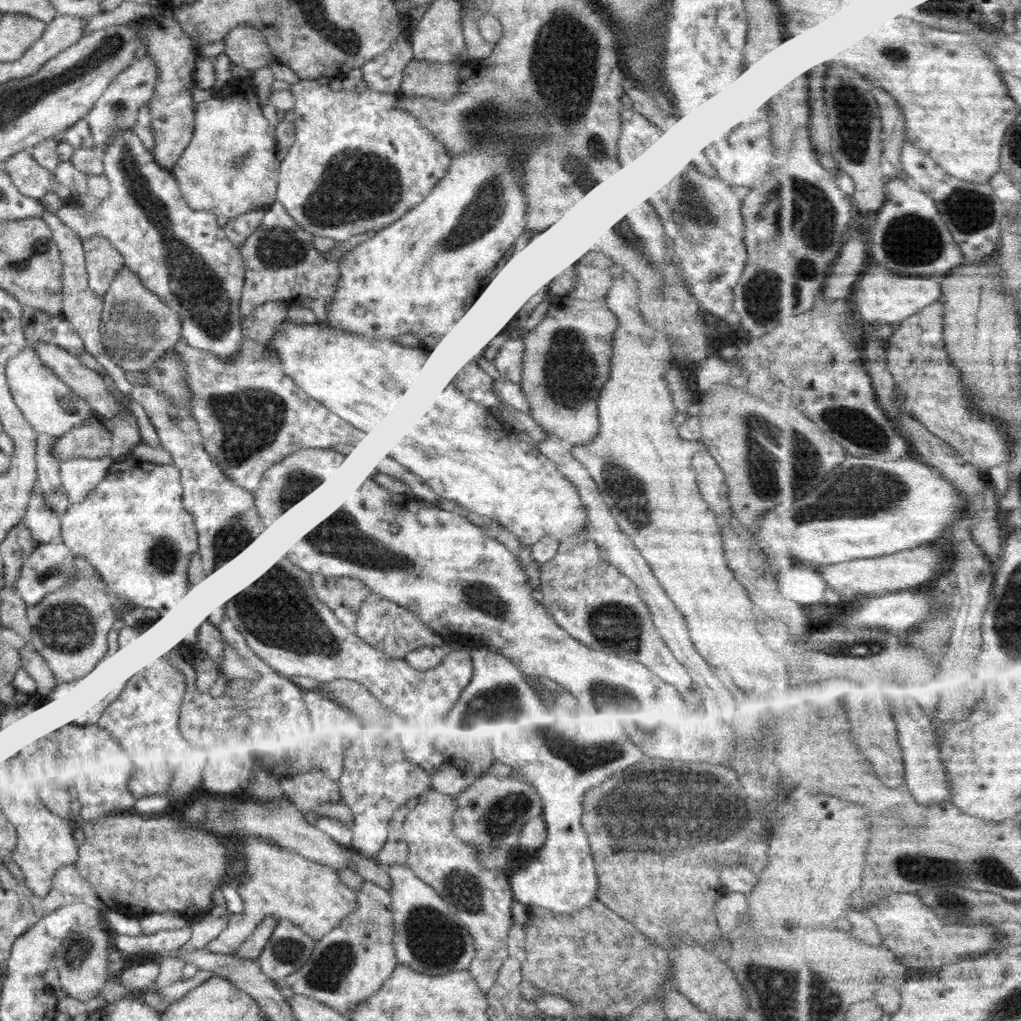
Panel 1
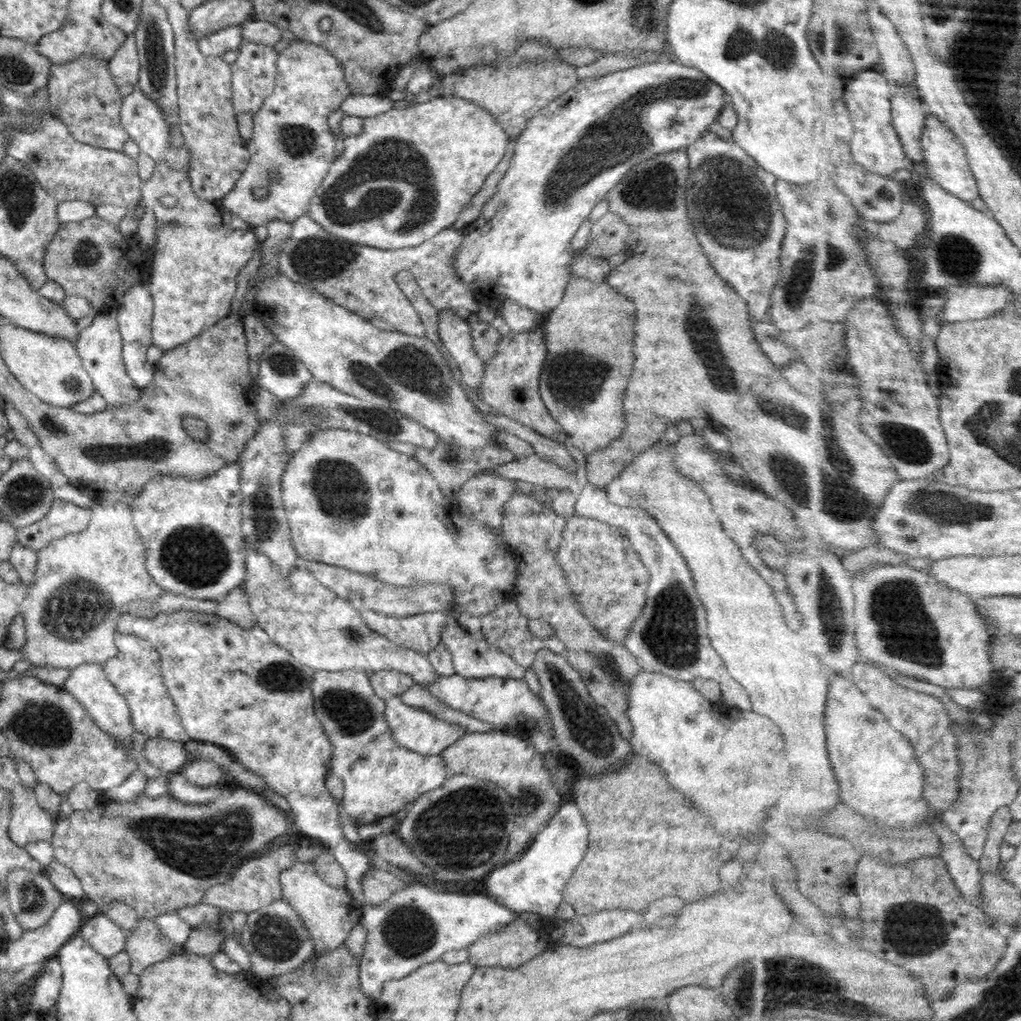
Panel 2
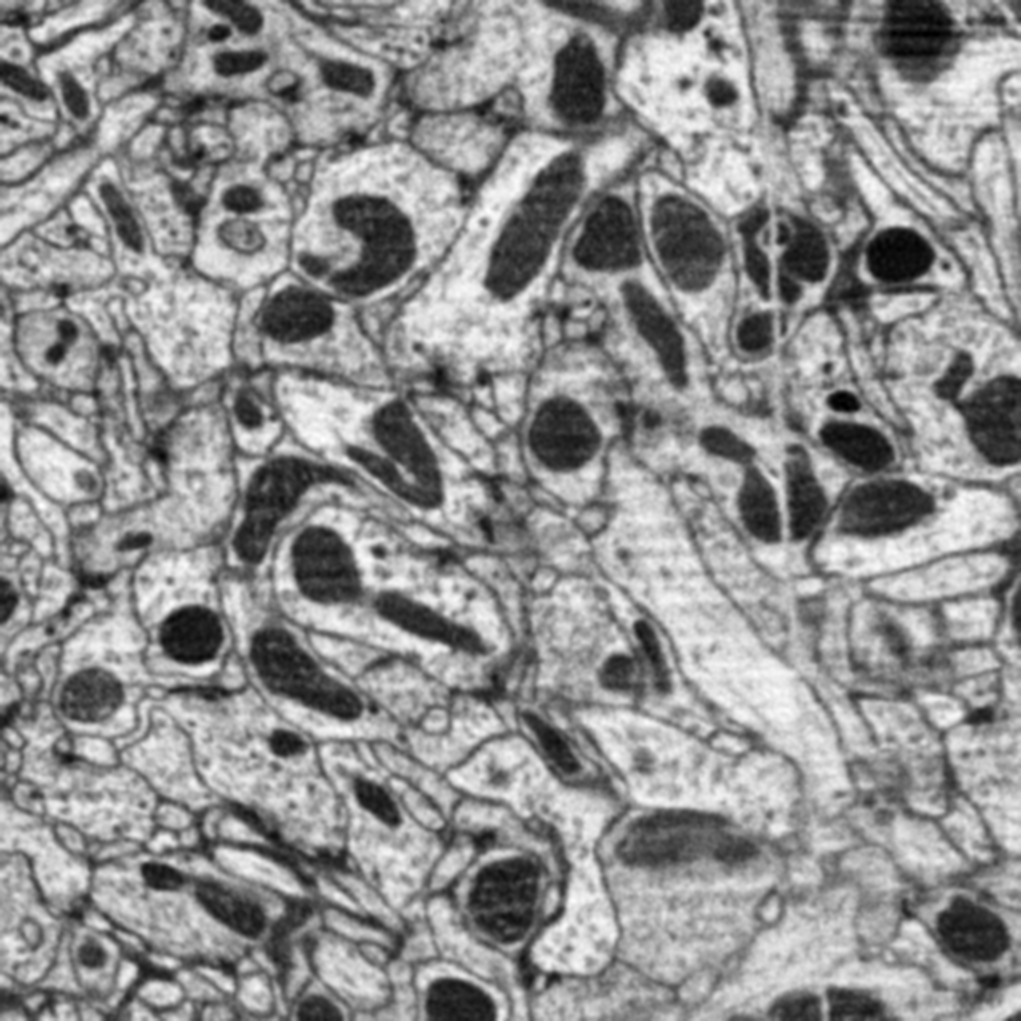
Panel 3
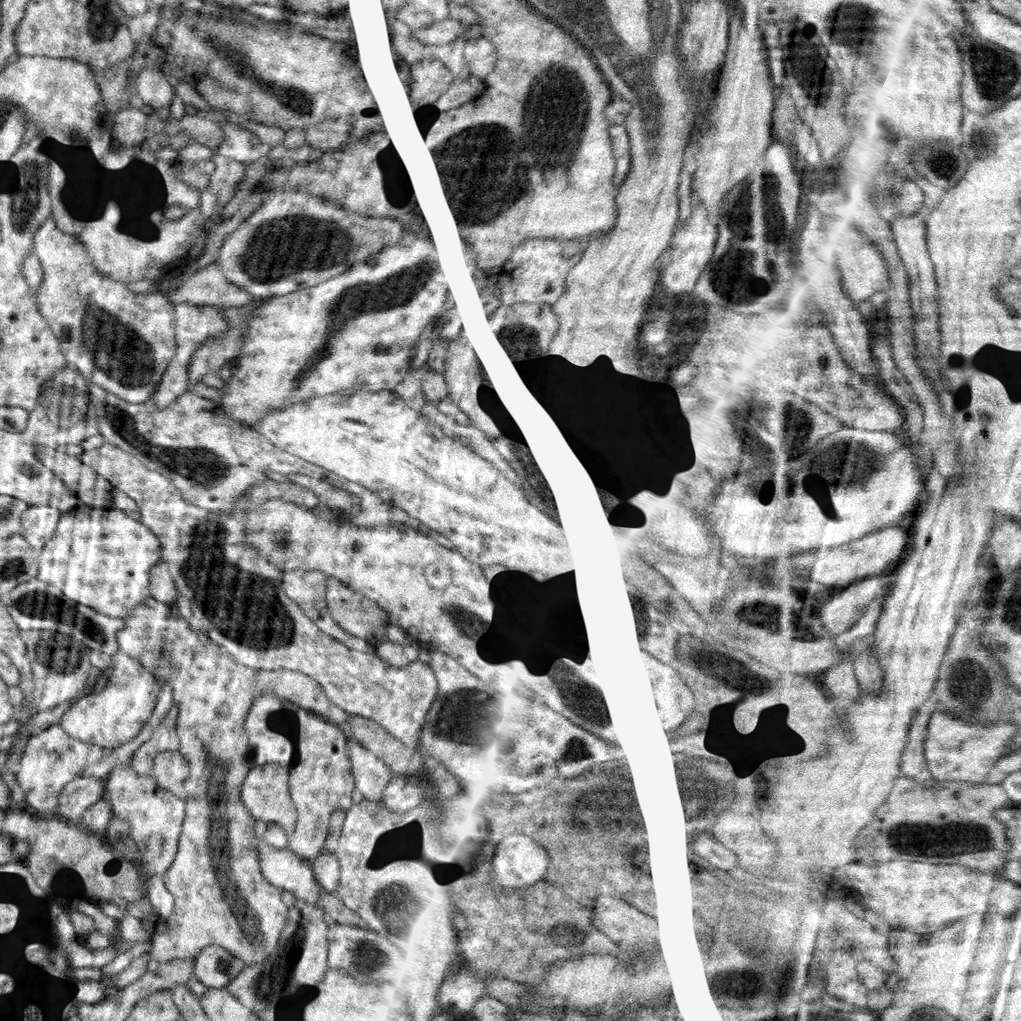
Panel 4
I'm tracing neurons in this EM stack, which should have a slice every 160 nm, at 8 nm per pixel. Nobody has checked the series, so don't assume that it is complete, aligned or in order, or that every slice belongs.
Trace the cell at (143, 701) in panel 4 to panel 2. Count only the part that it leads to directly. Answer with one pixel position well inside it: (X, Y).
(136, 673)

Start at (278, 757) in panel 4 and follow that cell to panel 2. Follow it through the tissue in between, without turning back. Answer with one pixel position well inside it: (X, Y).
(239, 692)

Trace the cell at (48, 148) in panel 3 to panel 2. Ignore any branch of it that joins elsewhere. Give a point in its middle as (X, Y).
(83, 92)

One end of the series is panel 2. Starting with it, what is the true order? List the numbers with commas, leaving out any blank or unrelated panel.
2, 3, 1, 4

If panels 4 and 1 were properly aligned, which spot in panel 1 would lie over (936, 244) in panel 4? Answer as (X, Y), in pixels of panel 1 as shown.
(946, 293)

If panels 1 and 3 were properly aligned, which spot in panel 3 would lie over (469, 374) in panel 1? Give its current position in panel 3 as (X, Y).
(465, 422)

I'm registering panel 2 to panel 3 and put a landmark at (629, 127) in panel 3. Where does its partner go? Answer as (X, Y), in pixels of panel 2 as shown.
(689, 85)

